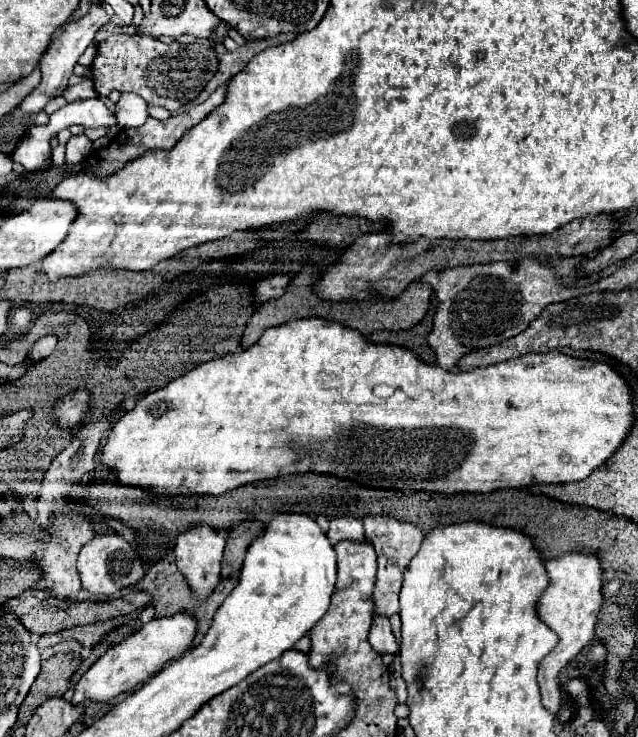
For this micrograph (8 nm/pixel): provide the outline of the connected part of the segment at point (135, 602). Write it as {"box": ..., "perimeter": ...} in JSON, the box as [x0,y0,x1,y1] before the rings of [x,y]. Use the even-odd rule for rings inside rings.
{"box":[3,590,149,634],"perimeter":[[[133,590],[129,592],[125,598],[117,598],[111,602],[65,602],[65,600],[57,600],[55,596],[37,596],[37,594],[21,594],[17,598],[11,598],[5,602],[3,612],[11,612],[15,614],[21,624],[31,632],[31,634],[55,634],[67,628],[75,628],[75,626],[83,626],[83,624],[93,624],[93,622],[101,622],[101,620],[111,620],[117,616],[125,616],[141,606],[145,606],[149,602],[149,594],[143,590]]]}

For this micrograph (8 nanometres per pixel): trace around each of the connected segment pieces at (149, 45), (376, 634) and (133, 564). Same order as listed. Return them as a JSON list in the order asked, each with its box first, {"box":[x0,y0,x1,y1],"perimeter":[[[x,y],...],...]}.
[{"box":[93,34,219,112],"perimeter":[[[113,34],[97,48],[97,56],[93,60],[93,84],[97,94],[109,96],[111,90],[119,92],[135,92],[143,96],[147,104],[163,106],[169,112],[177,112],[181,106],[195,100],[207,82],[215,76],[219,68],[219,58],[211,46],[193,42],[165,44],[157,38],[149,36],[129,36],[129,34]]]},{"box":[369,612,399,654],"perimeter":[[[377,612],[373,614],[373,624],[371,624],[371,632],[369,632],[369,642],[377,652],[387,652],[387,654],[395,654],[399,644],[391,632],[391,624],[387,616],[377,616]]]},{"box":[77,534,145,594],"perimeter":[[[119,534],[95,536],[91,542],[87,542],[79,552],[77,570],[81,574],[83,588],[91,594],[115,594],[121,588],[135,586],[145,576],[145,568],[137,558],[137,552]]]}]

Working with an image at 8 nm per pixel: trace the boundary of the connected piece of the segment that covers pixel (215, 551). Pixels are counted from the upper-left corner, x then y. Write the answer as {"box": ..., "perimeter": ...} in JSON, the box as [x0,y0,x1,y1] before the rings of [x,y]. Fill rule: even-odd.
{"box":[175,526,225,600],"perimeter":[[[199,526],[199,528],[191,528],[187,532],[183,532],[177,538],[175,544],[175,560],[177,560],[177,568],[179,572],[185,576],[193,598],[197,600],[205,600],[215,586],[221,580],[221,560],[223,560],[223,548],[225,548],[225,532],[217,532],[209,526]]]}

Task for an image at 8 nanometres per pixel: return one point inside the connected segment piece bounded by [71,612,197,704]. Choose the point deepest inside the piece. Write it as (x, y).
(142, 655)

